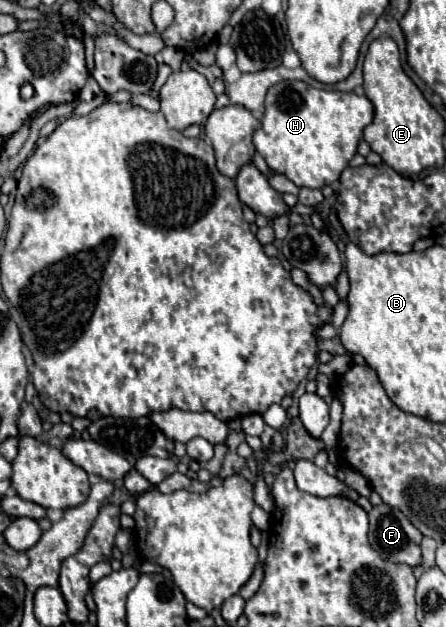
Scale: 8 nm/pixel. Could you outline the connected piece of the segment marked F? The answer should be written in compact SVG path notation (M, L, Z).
M385 503L373 507L373 511L369 513L369 543L371 547L385 559L385 561L391 561L395 565L409 565L411 569L413 567L419 567L423 561L421 561L421 533L411 525L411 521L399 511L399 509L393 509Z

